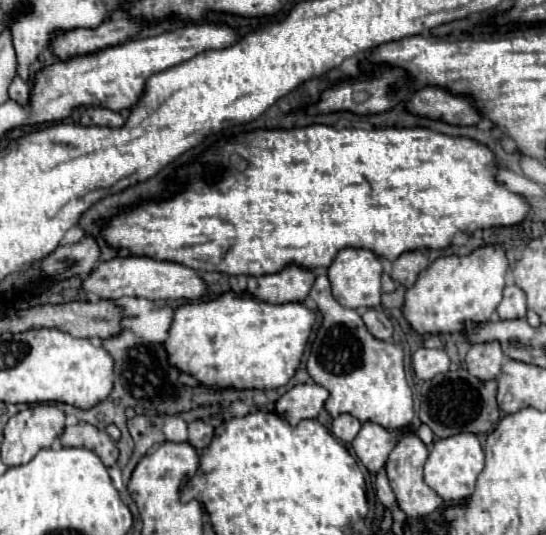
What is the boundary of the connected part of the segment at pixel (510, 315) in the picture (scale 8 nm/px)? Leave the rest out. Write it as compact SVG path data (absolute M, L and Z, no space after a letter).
M508 285L504 289L504 299L498 305L500 319L524 319L526 317L526 295L520 287Z

